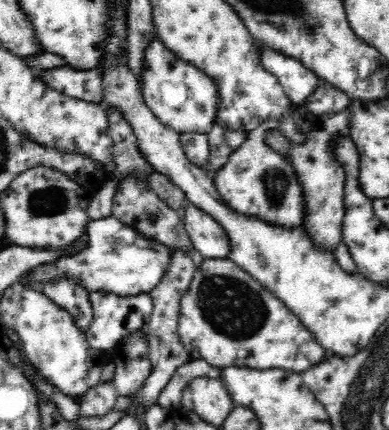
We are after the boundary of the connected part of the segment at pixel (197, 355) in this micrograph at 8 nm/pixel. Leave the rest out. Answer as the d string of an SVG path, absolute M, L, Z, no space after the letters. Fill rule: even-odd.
M231 259L203 260L192 275L188 291L180 299L178 335L191 360L208 362L217 368L242 366L252 370L281 368L301 374L316 366L329 353L312 338L307 327L267 287L238 267Z

